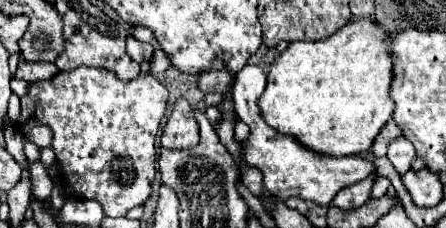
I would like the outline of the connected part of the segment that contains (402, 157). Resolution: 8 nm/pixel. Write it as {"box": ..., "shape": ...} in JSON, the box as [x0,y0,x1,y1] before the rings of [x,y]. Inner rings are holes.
{"box":[386,138,416,176],"shape":[[[396,138],[394,142],[390,142],[386,158],[392,162],[396,172],[402,176],[402,174],[406,174],[406,170],[410,170],[412,160],[416,158],[416,150],[406,138]]]}

